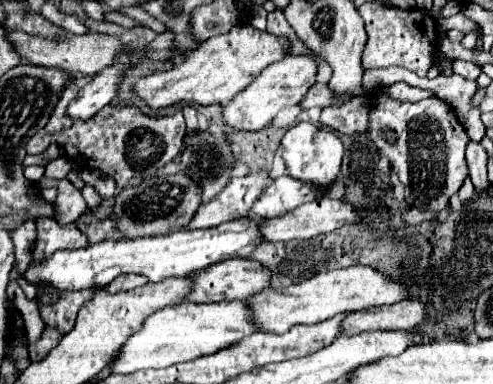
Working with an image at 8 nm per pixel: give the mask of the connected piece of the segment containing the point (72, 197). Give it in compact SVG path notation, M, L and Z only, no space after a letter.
M42 177L38 182L38 187L40 189L54 187L58 190L54 206L56 206L56 220L60 224L76 222L88 207L81 192L66 178L53 180Z

